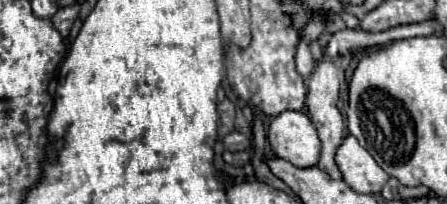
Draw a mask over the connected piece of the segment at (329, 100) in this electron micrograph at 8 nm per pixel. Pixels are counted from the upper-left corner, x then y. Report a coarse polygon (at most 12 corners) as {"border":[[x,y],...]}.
{"border":[[320,60],[308,78],[306,108],[320,136],[318,168],[340,180],[344,140],[336,108],[340,68]]}

